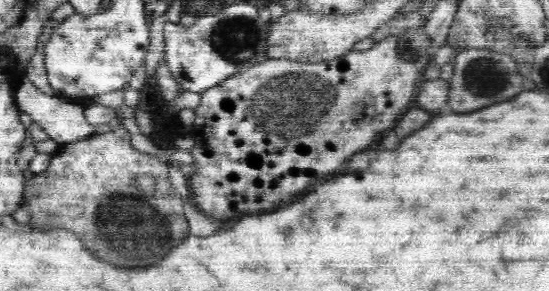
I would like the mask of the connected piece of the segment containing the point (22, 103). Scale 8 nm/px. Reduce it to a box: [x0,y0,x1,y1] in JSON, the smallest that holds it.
[16,76,95,144]

